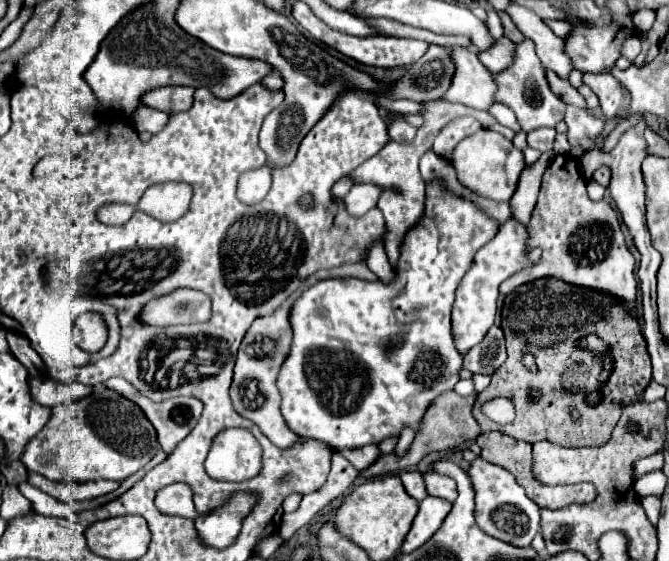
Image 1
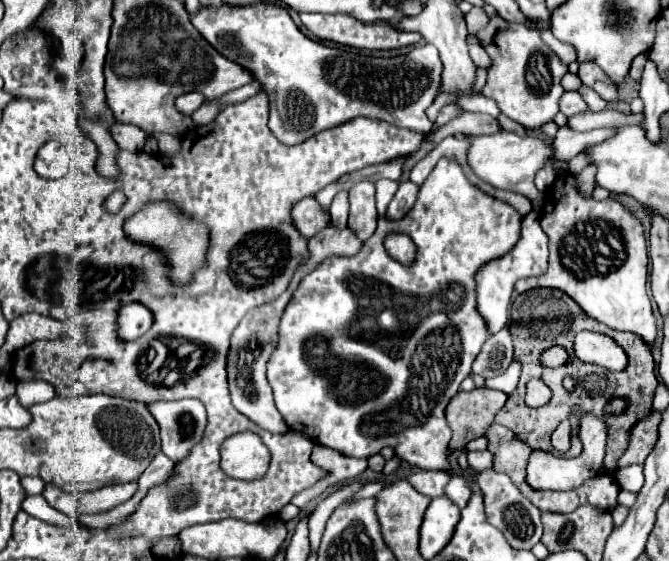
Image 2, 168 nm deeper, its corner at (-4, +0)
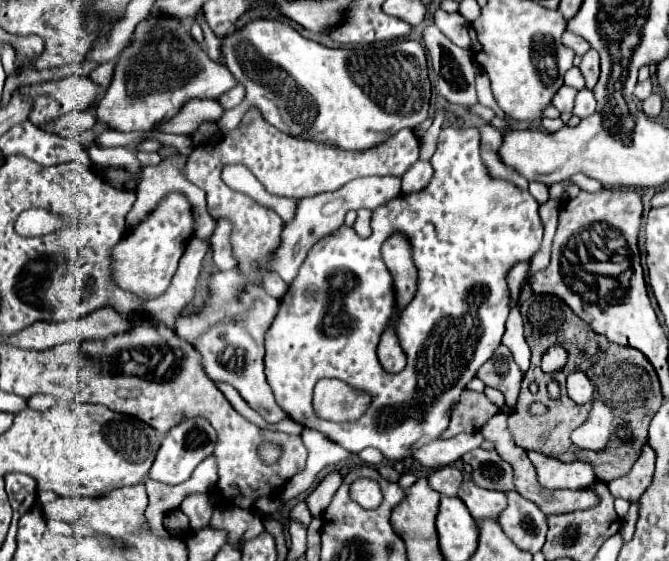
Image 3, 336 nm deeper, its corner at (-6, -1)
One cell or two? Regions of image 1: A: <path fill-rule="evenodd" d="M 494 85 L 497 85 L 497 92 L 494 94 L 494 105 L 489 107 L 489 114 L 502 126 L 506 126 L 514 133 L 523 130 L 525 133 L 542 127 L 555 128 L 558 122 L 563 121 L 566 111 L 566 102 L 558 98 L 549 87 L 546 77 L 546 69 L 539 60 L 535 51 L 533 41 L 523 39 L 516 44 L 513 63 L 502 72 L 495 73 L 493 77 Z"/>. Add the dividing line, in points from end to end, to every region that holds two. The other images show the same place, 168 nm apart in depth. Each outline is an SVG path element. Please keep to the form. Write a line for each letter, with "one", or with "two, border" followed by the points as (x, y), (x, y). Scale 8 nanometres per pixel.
A: two, border (494, 103), (499, 102), (506, 105), (514, 113), (517, 124), (521, 129)

